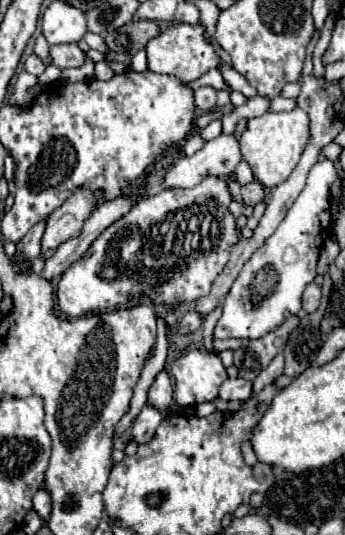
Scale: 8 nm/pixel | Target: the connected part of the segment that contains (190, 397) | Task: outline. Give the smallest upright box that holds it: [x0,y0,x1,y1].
[169,351,227,407]

